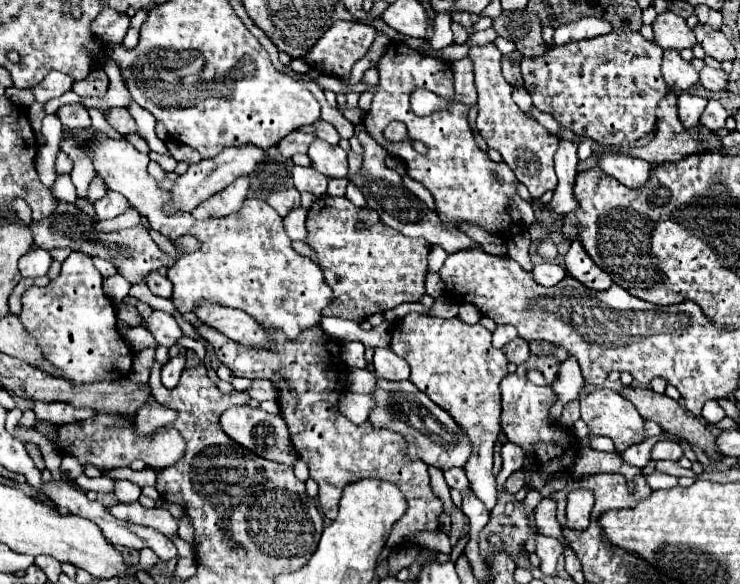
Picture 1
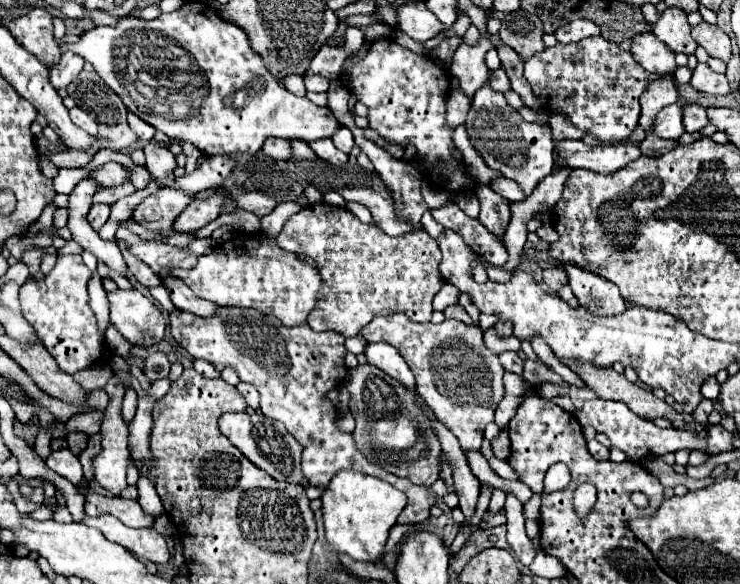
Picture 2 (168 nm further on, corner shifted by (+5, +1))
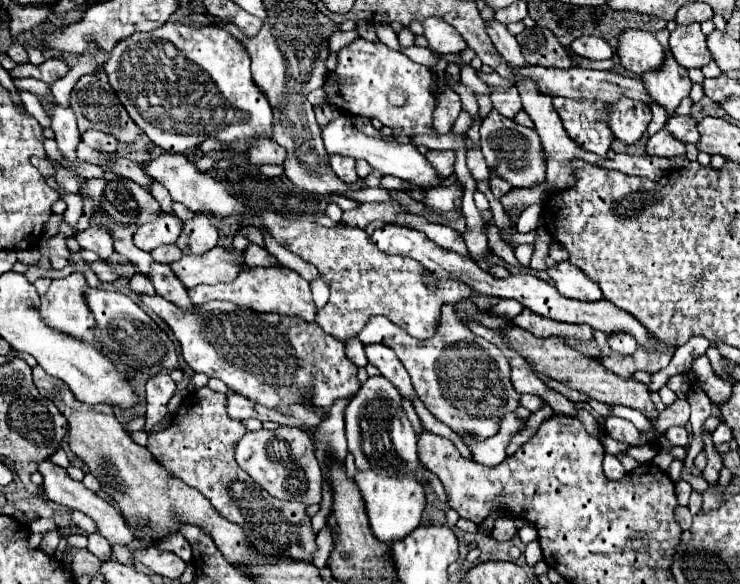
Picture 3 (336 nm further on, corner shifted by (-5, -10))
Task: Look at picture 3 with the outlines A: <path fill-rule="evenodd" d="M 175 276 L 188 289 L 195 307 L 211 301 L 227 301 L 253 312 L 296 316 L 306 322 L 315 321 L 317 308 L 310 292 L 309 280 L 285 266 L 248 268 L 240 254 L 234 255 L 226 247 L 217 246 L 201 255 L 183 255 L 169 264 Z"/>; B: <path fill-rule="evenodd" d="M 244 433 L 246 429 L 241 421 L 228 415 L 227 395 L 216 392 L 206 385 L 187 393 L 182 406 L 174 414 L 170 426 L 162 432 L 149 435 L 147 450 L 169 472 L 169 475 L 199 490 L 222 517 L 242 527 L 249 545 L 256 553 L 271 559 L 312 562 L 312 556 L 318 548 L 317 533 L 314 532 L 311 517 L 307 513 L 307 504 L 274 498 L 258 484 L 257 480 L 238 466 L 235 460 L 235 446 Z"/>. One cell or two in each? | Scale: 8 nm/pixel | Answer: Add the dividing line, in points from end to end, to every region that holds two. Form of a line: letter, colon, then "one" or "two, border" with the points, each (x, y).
A: two, border (245, 268), (229, 281), (210, 285), (199, 284), (188, 289)
B: one

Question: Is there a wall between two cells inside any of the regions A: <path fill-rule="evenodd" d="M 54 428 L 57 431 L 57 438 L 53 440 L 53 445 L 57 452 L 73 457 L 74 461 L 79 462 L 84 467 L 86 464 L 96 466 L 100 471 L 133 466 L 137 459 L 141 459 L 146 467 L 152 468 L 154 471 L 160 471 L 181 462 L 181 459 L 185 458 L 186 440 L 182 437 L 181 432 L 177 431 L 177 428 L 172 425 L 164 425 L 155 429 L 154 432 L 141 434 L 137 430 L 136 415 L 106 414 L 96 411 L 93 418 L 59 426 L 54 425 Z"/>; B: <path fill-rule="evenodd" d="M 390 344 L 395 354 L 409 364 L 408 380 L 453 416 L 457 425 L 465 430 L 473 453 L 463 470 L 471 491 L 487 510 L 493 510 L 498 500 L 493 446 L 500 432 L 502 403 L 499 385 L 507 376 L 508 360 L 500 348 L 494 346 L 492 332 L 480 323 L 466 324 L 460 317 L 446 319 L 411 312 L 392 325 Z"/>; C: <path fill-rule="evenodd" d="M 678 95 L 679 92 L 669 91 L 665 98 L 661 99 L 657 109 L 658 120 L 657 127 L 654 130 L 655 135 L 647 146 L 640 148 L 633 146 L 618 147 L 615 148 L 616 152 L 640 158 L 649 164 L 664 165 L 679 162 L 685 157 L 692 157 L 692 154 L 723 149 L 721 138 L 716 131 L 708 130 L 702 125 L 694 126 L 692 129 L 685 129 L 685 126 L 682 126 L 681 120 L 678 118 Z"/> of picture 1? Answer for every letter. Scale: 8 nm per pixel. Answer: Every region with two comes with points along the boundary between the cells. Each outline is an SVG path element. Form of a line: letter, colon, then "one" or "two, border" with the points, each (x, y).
A: one
B: one
C: one

